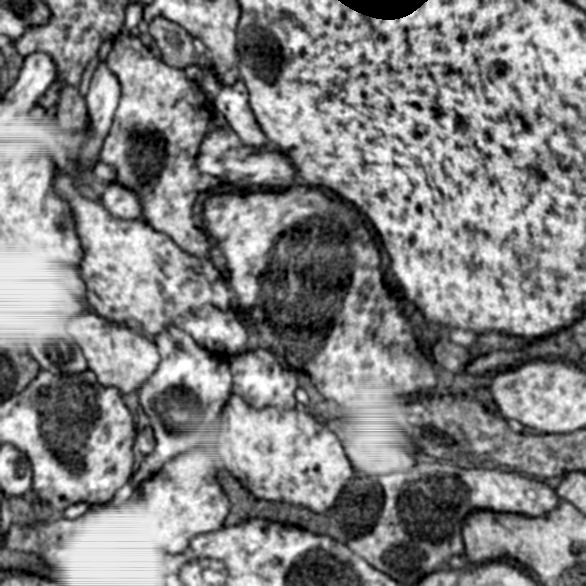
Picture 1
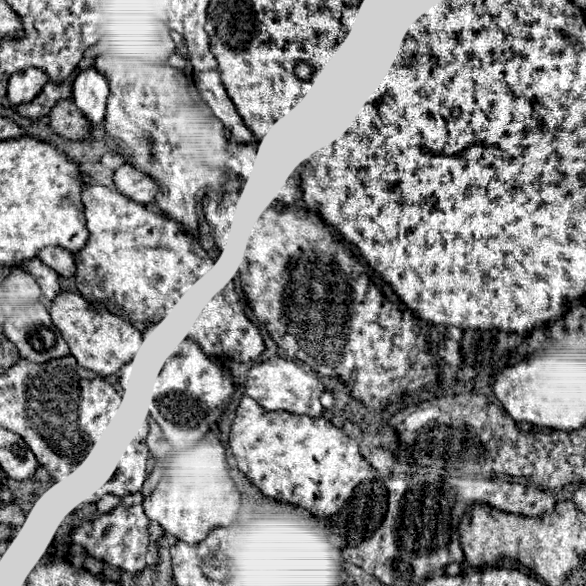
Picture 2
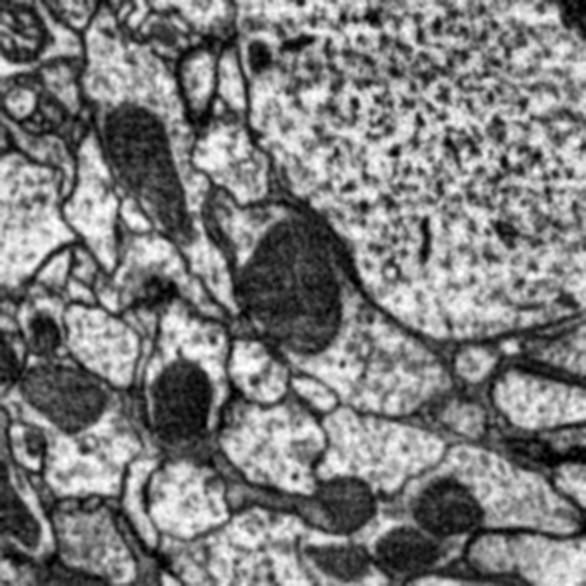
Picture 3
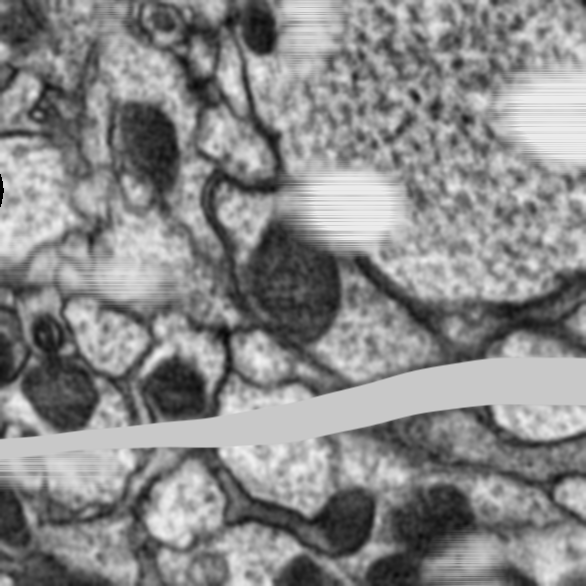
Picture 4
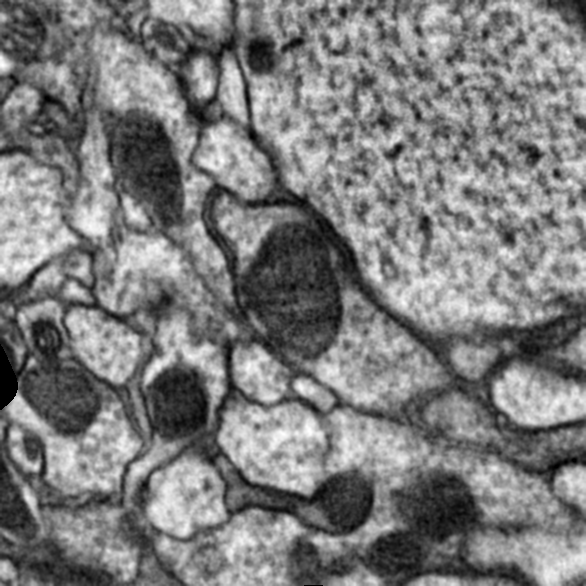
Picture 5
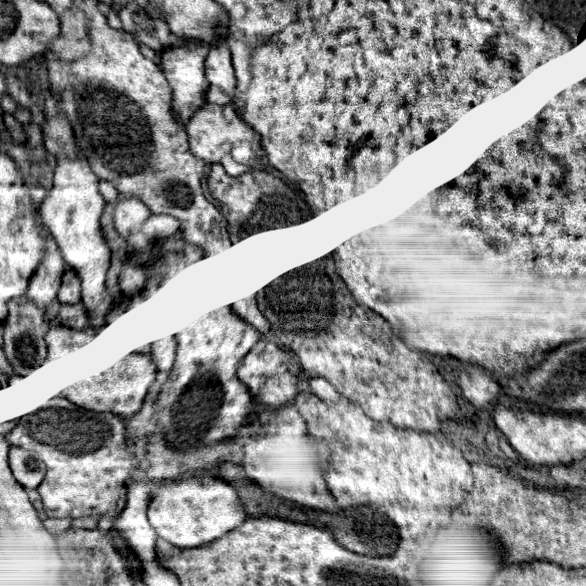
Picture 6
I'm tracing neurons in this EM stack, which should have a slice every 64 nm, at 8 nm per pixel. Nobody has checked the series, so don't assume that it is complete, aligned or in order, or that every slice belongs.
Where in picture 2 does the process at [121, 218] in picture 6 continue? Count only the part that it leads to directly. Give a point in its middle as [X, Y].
[133, 184]

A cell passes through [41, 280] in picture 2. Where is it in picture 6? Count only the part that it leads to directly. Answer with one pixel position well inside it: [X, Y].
[74, 315]

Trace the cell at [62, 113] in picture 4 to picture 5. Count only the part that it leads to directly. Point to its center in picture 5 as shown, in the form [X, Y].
[52, 109]

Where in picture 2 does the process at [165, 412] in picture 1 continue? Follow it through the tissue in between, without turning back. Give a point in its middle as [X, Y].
[189, 396]

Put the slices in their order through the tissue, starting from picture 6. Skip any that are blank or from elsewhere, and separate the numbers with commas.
6, 3, 5, 4, 1, 2

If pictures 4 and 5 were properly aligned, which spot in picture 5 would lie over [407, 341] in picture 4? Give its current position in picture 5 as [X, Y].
[408, 362]

